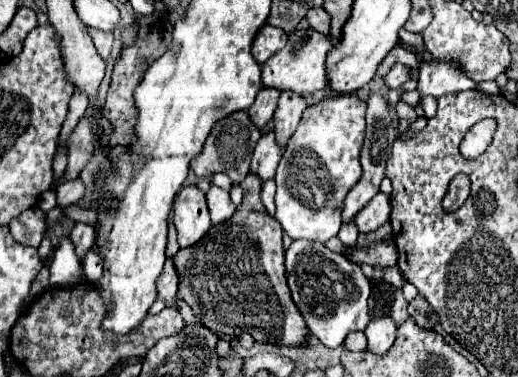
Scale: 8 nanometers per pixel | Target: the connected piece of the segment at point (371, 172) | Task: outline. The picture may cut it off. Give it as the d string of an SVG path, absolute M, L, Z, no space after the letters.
M370 92L366 98L366 136L364 136L364 144L360 150L360 164L362 164L362 178L358 180L358 184L348 192L346 202L344 202L344 212L342 212L342 222L352 222L352 218L380 192L380 182L384 178L384 170L386 170L386 162L392 154L392 142L396 140L396 126L394 126L394 110L388 104L388 100L378 94L378 92Z

